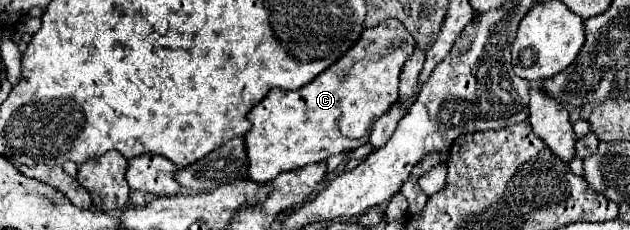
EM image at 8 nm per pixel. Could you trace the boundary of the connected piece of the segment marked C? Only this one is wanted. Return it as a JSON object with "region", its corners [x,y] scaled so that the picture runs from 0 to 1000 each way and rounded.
{"region":[[[617,87],[598,122],[583,122],[567,200],[490,374],[475,391],[433,383],[392,496],[398,530],[398,565],[386,591],[395,687],[392,765],[405,791],[427,791],[446,748],[513,704],[522,678],[579,626],[592,530],[633,426],[637,287],[656,200],[659,174],[637,96]]]}

